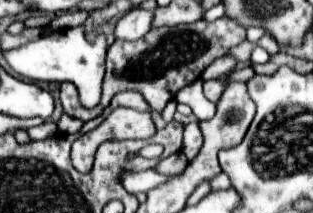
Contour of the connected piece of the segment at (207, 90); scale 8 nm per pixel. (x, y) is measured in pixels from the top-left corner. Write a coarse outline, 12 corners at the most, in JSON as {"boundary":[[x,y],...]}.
{"boundary":[[222,80],[204,82],[204,96],[218,102],[224,92]]}

